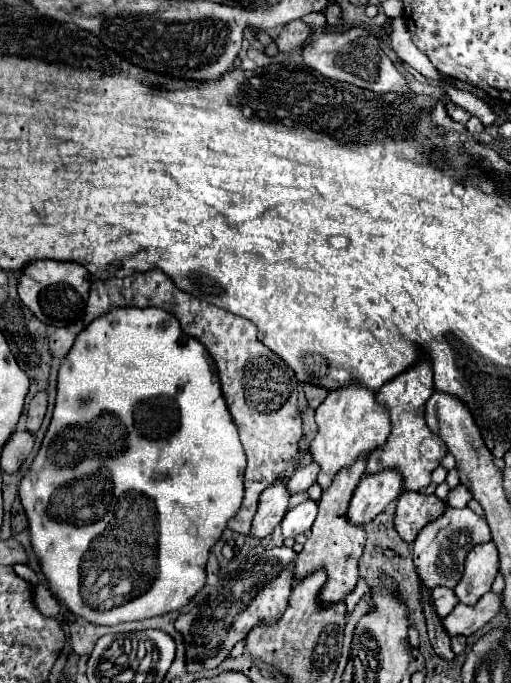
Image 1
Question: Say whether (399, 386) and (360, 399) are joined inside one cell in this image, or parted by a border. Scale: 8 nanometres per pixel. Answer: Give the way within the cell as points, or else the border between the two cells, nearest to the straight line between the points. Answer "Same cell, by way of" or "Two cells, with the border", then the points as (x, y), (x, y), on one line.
Two cells, with the border (366, 458), (382, 447), (391, 433), (389, 414), (387, 410), (383, 410), (383, 407), (376, 403), (375, 394)

